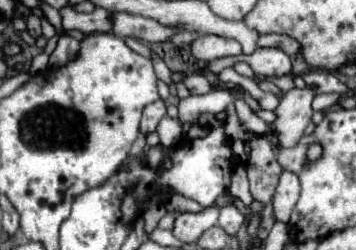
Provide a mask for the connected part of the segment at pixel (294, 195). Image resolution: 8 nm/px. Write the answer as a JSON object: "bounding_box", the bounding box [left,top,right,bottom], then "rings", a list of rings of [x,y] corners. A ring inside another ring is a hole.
{"bounding_box":[272,172,300,224],"rings":[[[282,172],[274,200],[272,200],[274,216],[278,222],[288,224],[292,208],[298,202],[298,196],[300,196],[300,180],[292,172]]]}

